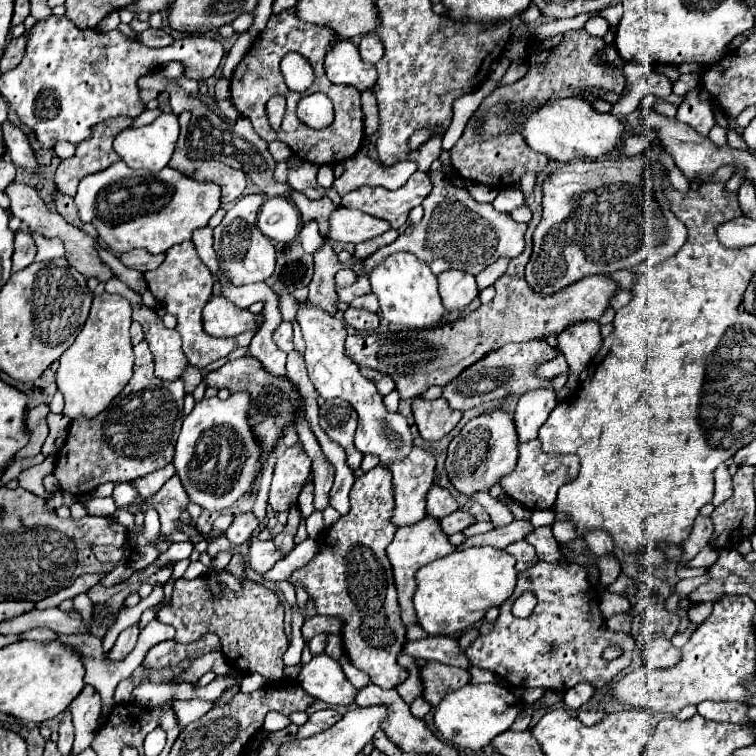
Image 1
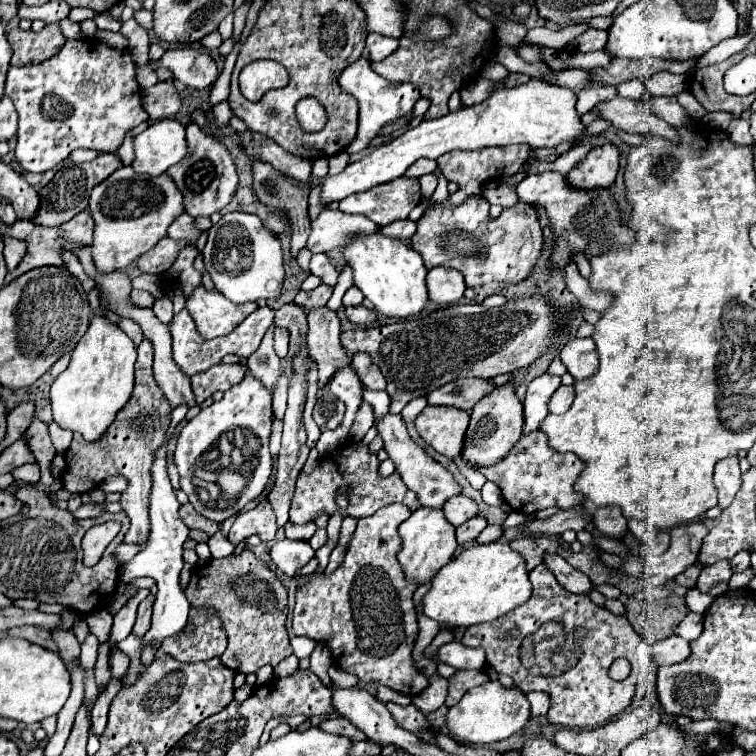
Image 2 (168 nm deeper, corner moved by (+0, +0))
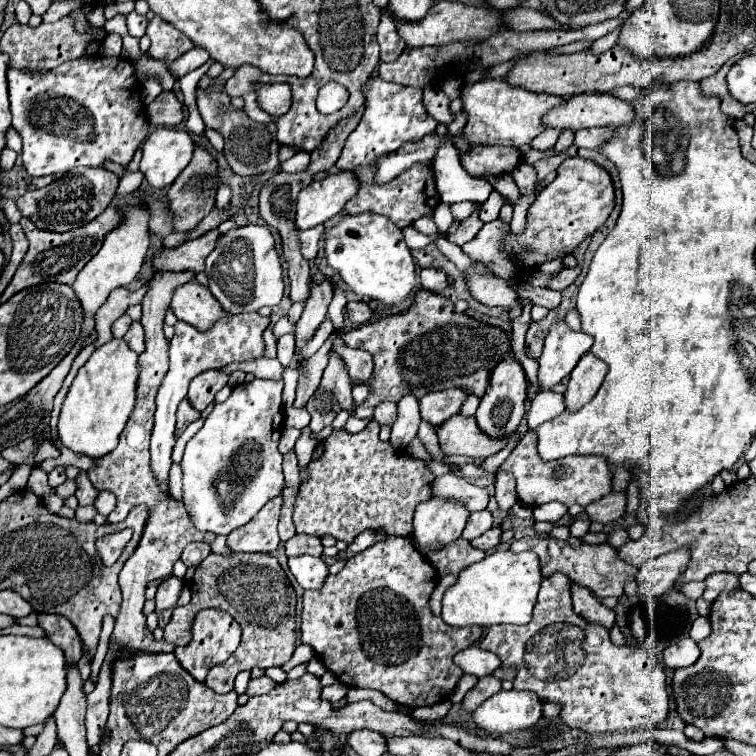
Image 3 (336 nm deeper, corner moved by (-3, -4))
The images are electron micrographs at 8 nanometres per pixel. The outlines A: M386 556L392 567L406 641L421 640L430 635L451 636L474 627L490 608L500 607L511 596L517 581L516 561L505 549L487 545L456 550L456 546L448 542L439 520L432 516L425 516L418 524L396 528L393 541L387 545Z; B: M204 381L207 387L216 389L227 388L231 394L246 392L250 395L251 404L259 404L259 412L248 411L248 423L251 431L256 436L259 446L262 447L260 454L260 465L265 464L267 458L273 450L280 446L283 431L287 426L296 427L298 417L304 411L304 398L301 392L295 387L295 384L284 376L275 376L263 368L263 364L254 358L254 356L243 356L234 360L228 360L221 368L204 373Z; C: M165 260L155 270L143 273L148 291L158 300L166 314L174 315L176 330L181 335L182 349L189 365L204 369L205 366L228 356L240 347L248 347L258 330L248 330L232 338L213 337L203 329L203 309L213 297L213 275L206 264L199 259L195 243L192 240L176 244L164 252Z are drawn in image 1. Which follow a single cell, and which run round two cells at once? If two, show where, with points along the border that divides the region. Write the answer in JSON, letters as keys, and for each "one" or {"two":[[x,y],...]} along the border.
{"A":{"two":[[455,548],[451,553],[426,563],[414,574],[413,608],[418,623],[430,634]]},"B":"one","C":"one"}

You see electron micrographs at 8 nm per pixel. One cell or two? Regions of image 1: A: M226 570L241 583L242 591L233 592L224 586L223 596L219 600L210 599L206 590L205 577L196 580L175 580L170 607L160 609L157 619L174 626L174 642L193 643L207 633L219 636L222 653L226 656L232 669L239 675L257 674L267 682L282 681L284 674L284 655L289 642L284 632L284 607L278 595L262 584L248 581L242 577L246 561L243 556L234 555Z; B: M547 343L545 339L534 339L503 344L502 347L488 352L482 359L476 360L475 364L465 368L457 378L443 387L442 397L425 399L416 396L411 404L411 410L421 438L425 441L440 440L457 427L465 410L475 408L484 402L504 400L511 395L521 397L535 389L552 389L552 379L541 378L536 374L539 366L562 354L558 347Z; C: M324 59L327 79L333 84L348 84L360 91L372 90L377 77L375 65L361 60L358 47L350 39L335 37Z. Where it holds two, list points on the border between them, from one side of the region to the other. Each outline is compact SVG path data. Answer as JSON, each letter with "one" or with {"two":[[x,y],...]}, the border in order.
{"A":"one","B":{"two":[[442,396],[454,409],[463,412]]},"C":"one"}

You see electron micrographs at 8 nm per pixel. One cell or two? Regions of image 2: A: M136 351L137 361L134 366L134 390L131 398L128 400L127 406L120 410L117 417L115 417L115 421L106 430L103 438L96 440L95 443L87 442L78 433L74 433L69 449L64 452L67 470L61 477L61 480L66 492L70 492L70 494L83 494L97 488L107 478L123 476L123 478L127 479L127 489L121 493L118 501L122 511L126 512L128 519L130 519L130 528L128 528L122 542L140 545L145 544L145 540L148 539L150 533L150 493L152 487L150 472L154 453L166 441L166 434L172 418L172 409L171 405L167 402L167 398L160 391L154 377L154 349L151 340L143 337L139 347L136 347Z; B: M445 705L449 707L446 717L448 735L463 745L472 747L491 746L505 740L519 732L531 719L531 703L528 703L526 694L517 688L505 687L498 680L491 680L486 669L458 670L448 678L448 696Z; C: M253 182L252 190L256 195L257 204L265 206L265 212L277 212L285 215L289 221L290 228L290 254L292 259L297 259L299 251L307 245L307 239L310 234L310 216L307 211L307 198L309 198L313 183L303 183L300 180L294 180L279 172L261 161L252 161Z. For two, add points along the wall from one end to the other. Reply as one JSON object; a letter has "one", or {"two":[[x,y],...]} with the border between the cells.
{"A":"one","B":{"two":[[491,680],[472,687],[457,703],[449,707]]},"C":"one"}

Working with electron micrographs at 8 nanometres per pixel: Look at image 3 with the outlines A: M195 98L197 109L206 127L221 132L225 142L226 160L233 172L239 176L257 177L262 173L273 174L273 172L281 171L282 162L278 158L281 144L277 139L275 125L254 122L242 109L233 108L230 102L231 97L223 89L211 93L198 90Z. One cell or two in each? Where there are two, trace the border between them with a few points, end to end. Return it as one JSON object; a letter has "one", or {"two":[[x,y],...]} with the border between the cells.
{"A":"one"}

